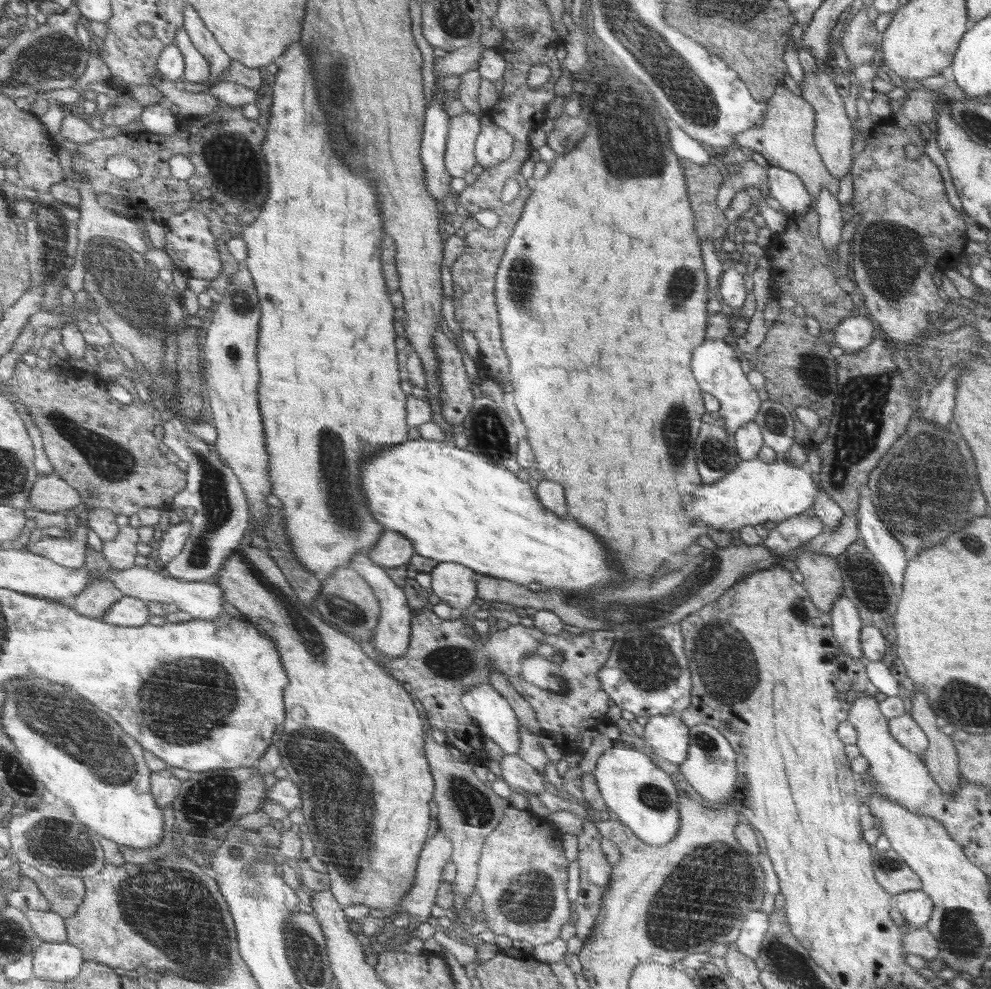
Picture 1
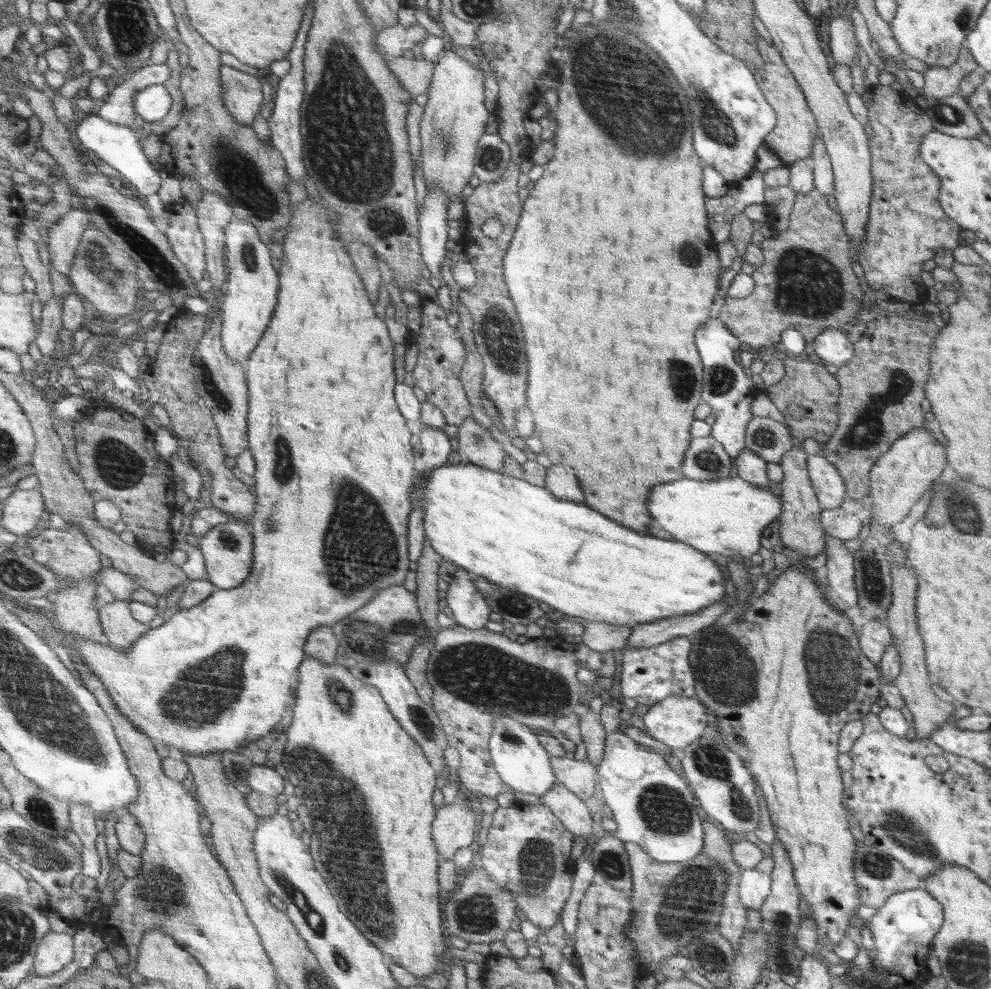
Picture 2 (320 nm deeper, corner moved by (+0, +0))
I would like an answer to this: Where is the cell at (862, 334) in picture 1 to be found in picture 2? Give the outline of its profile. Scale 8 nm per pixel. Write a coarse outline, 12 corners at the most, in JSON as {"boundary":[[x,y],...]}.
{"boundary":[[826,328],[813,358],[841,367],[854,354],[847,330]]}

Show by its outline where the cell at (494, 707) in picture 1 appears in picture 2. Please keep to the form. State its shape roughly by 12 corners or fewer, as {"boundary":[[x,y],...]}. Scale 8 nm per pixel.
{"boundary":[[493,720],[489,751],[512,791],[542,798],[560,783],[536,733]]}

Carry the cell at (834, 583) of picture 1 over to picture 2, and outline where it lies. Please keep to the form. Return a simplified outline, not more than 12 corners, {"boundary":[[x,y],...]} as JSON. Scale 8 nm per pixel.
{"boundary":[[808,455],[780,460],[782,542],[810,562],[826,544]]}

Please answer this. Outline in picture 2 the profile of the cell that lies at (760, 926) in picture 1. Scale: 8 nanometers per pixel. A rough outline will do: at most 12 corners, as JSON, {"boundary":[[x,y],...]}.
{"boundary":[[740,875],[738,892],[746,908],[760,910],[771,893],[771,875]]}

